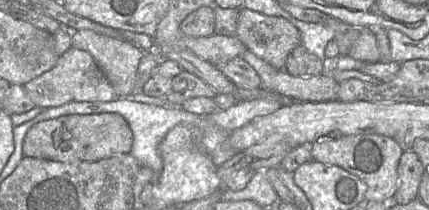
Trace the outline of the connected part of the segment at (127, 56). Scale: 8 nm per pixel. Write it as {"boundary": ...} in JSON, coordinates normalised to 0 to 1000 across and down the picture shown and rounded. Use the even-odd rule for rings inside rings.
{"boundary":[[[212,143],[168,148],[166,219],[217,271],[277,467],[310,448],[317,343],[336,257],[326,229]]]}

